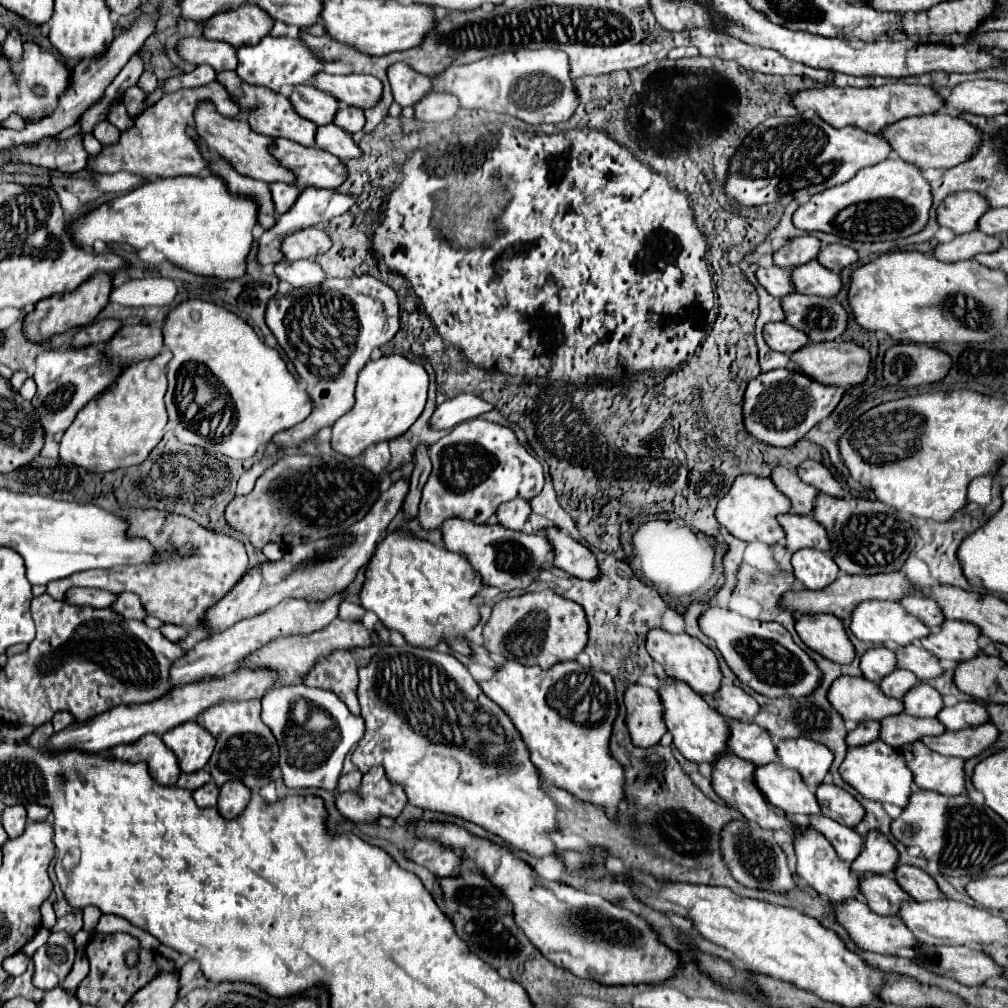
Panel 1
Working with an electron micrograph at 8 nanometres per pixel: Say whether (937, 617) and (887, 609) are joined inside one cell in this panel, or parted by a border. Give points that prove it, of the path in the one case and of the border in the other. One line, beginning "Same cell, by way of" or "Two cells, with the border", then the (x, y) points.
Two cells, with the border (899, 601), (899, 604), (909, 614), (921, 620), (930, 631)

